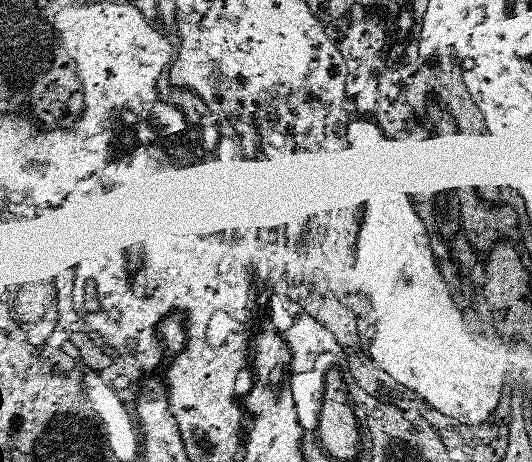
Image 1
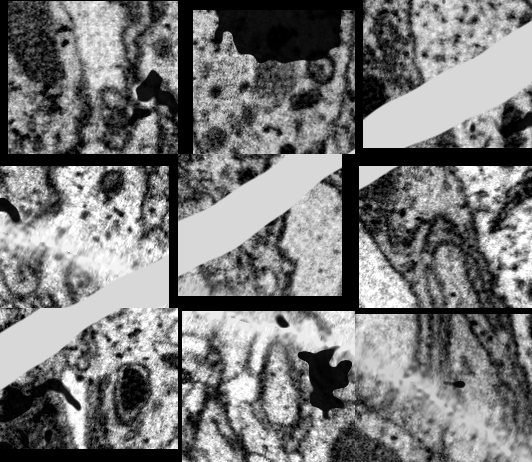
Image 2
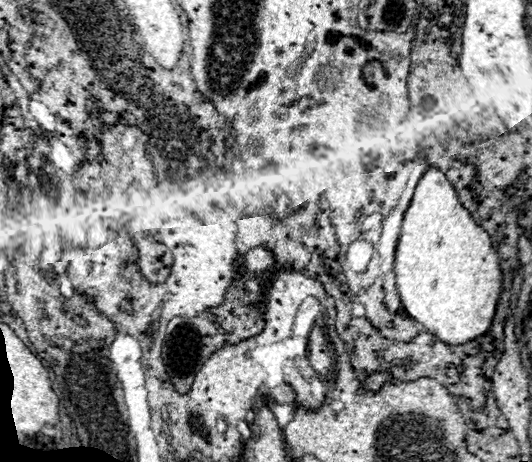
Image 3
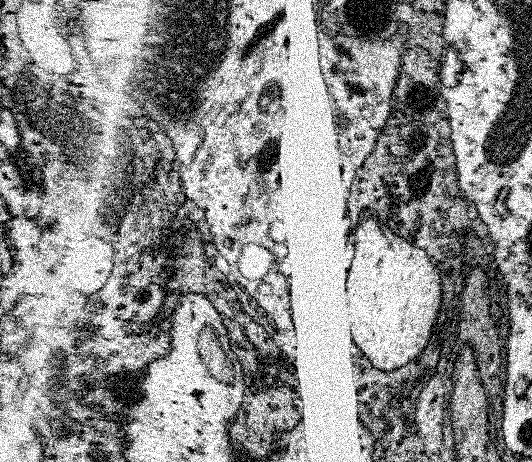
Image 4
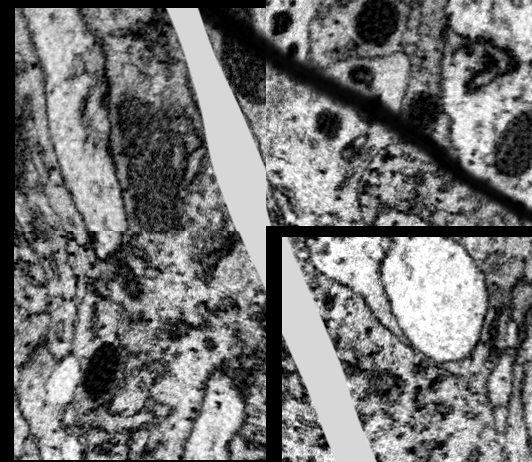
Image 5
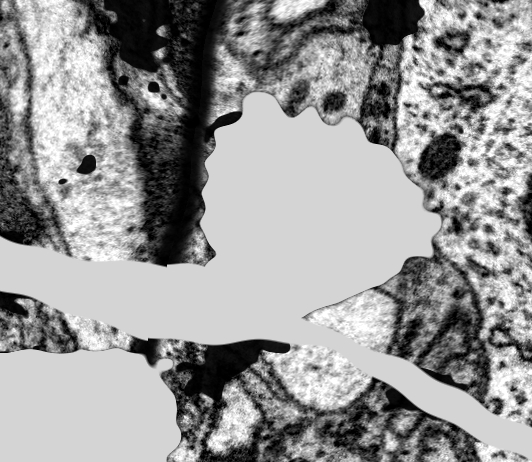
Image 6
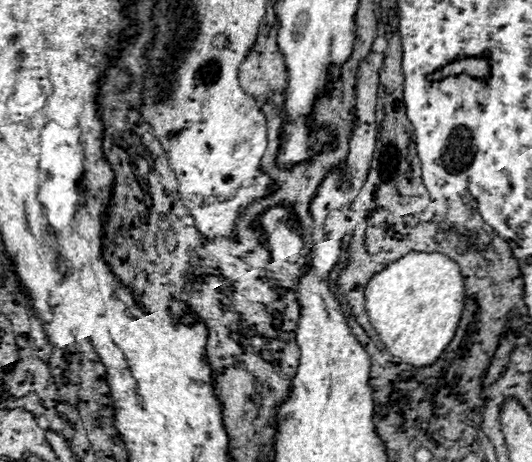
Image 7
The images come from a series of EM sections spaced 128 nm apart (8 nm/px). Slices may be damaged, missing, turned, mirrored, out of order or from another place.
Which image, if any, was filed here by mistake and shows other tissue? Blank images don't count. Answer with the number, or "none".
none

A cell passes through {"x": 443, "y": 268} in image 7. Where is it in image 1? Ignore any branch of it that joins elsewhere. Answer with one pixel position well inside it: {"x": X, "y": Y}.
{"x": 431, "y": 341}

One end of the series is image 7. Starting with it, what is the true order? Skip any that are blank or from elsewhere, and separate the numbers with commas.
7, 6, 5, 4, 3, 2, 1

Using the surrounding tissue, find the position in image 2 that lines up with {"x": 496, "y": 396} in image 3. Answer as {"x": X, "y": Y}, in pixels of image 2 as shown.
{"x": 455, "y": 446}

